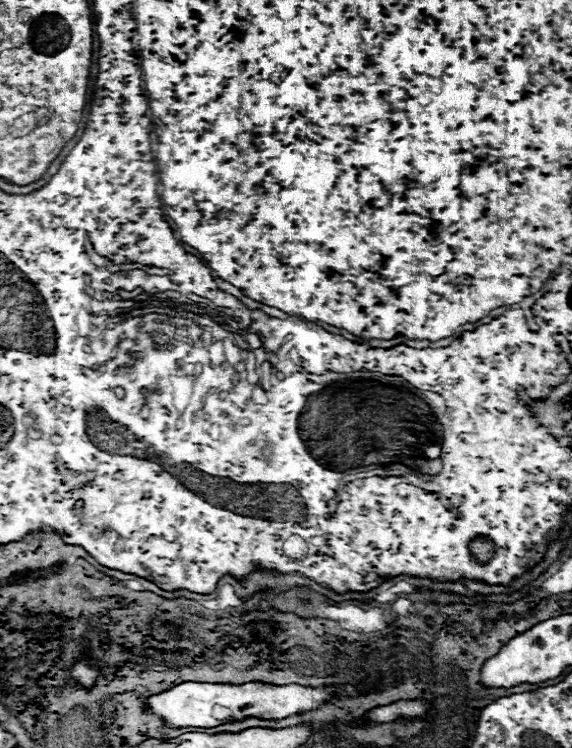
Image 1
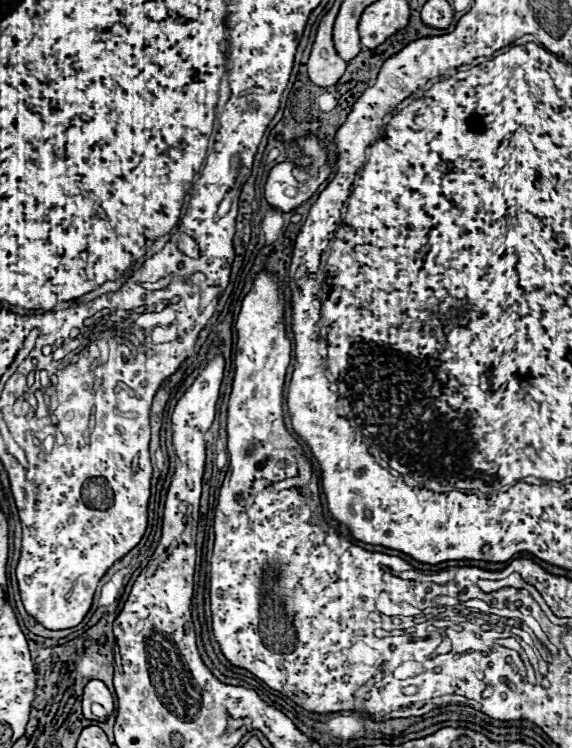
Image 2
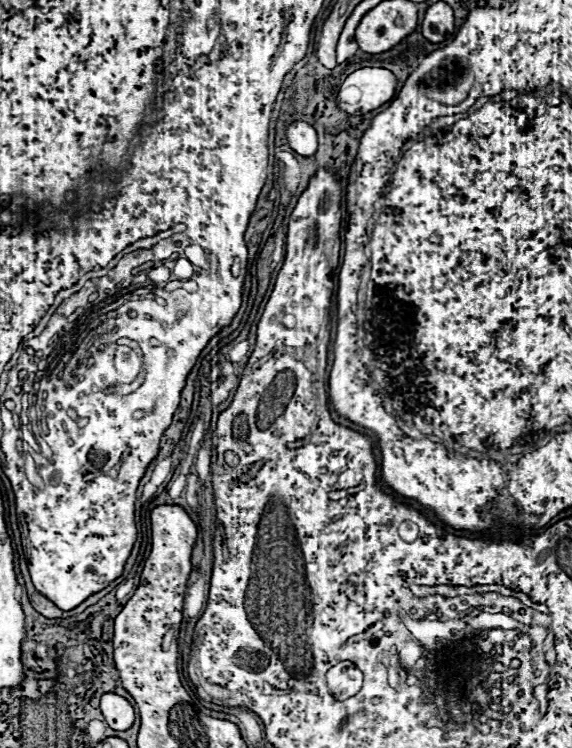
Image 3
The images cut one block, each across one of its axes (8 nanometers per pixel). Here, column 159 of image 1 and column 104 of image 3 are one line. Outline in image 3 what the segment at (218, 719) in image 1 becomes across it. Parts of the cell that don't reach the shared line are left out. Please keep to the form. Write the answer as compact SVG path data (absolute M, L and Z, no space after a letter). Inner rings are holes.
M106 692L100 698L100 710L106 716L108 726L114 730L128 730L134 724L132 704L114 692Z

